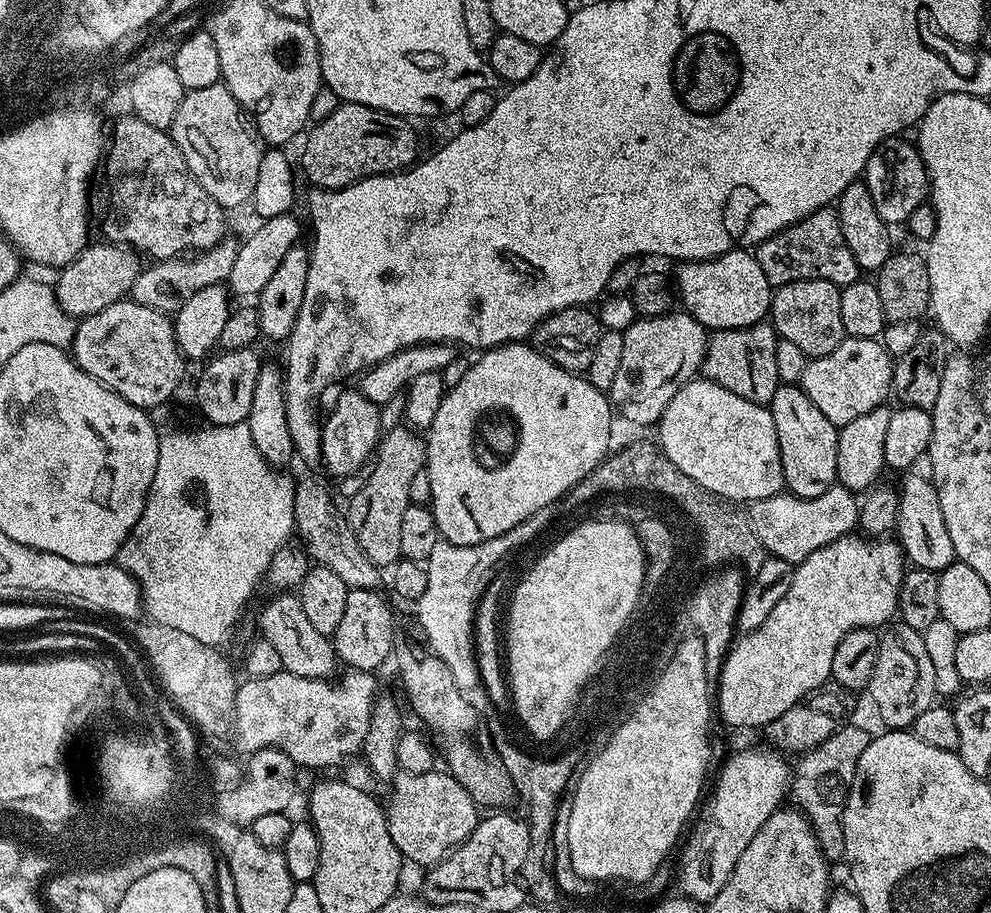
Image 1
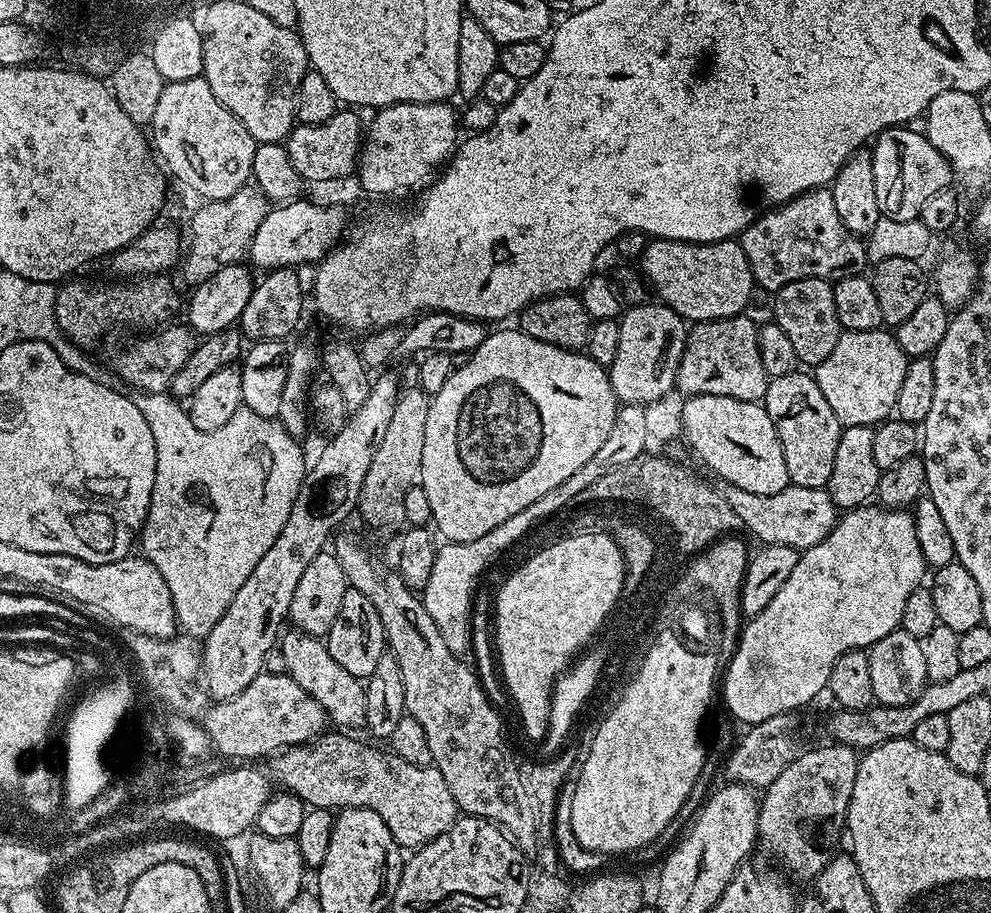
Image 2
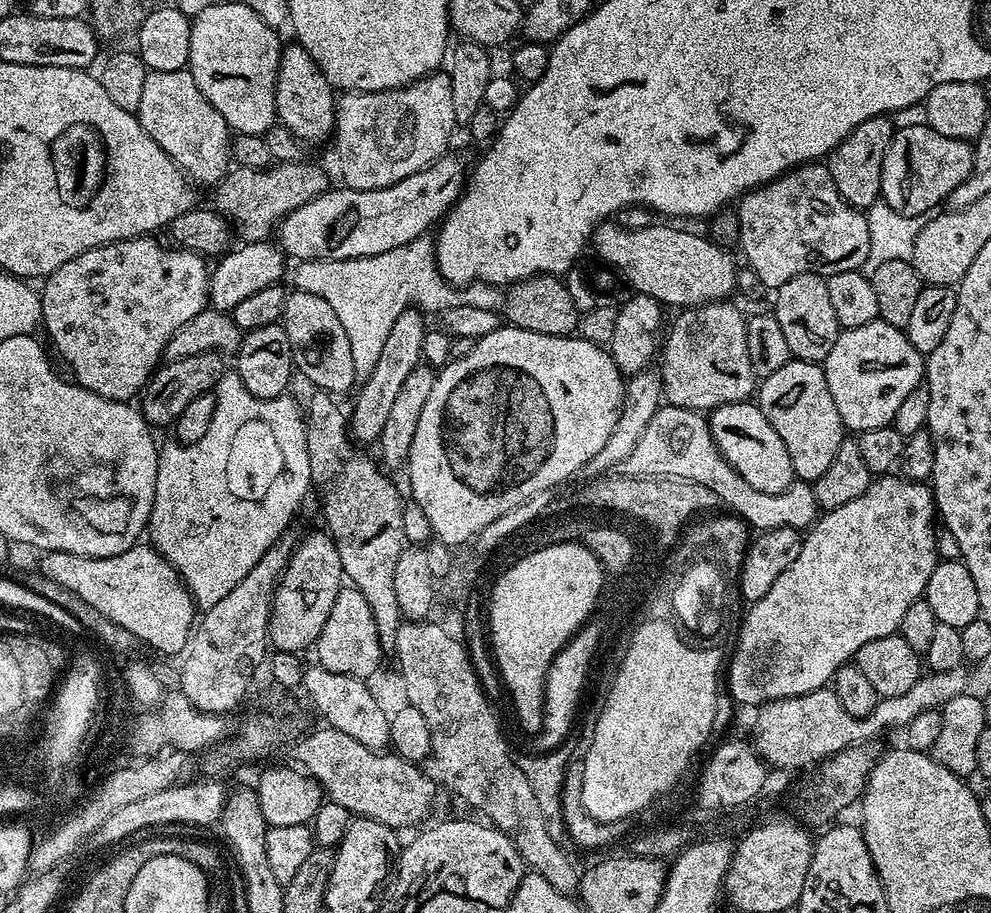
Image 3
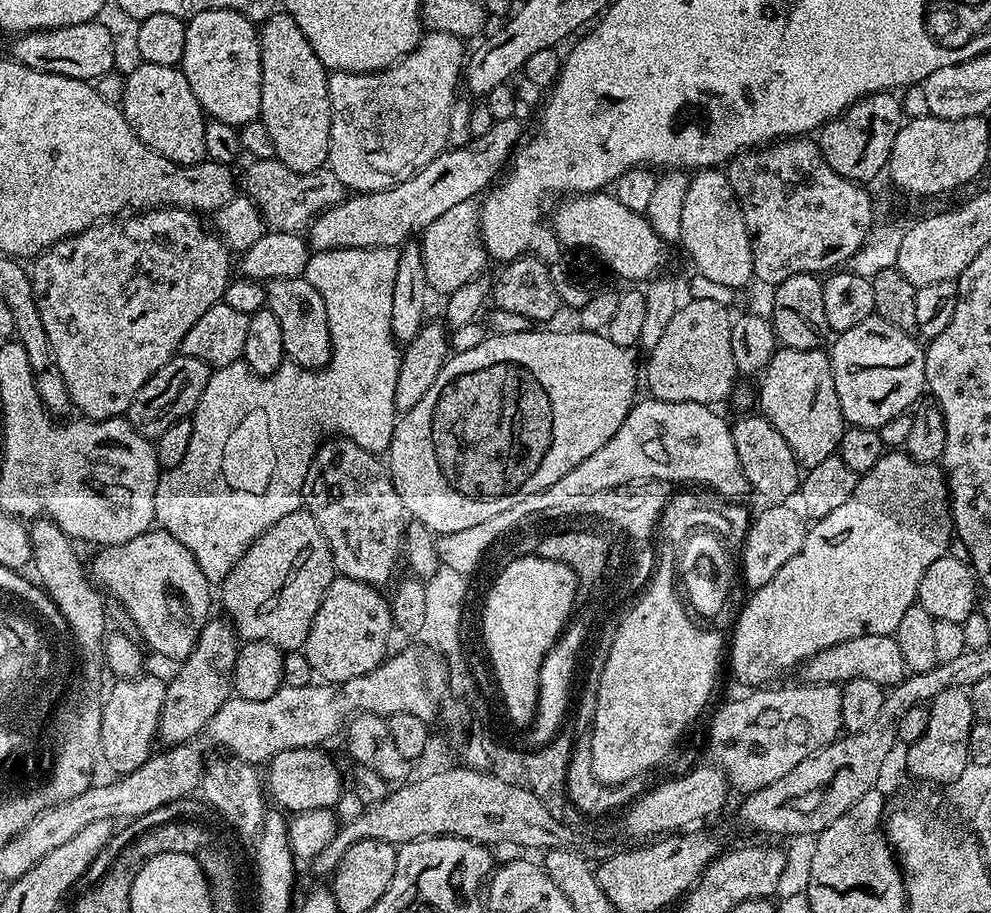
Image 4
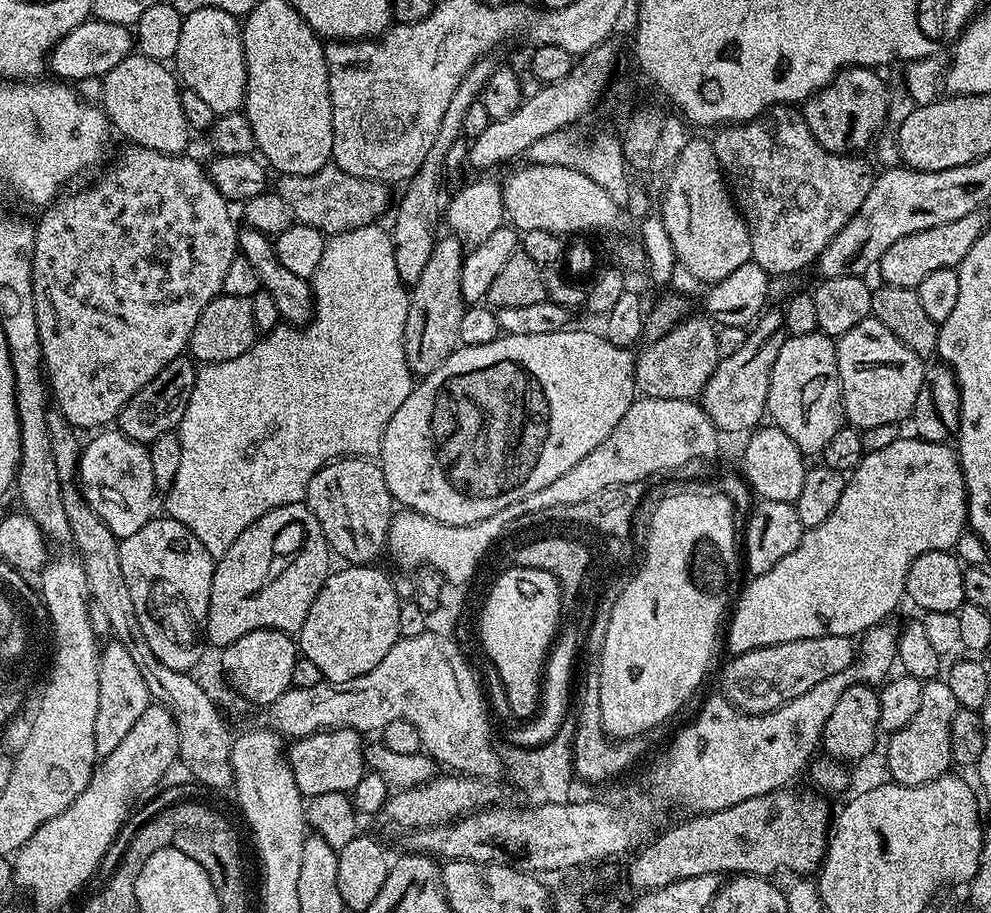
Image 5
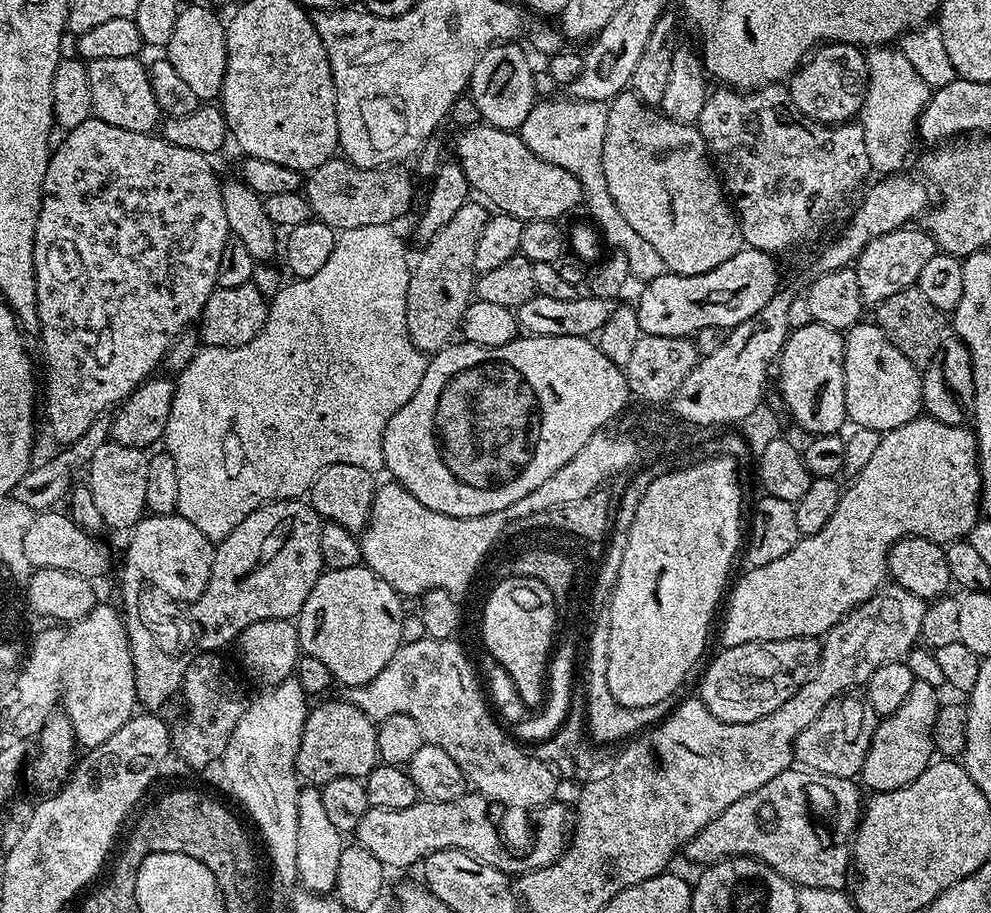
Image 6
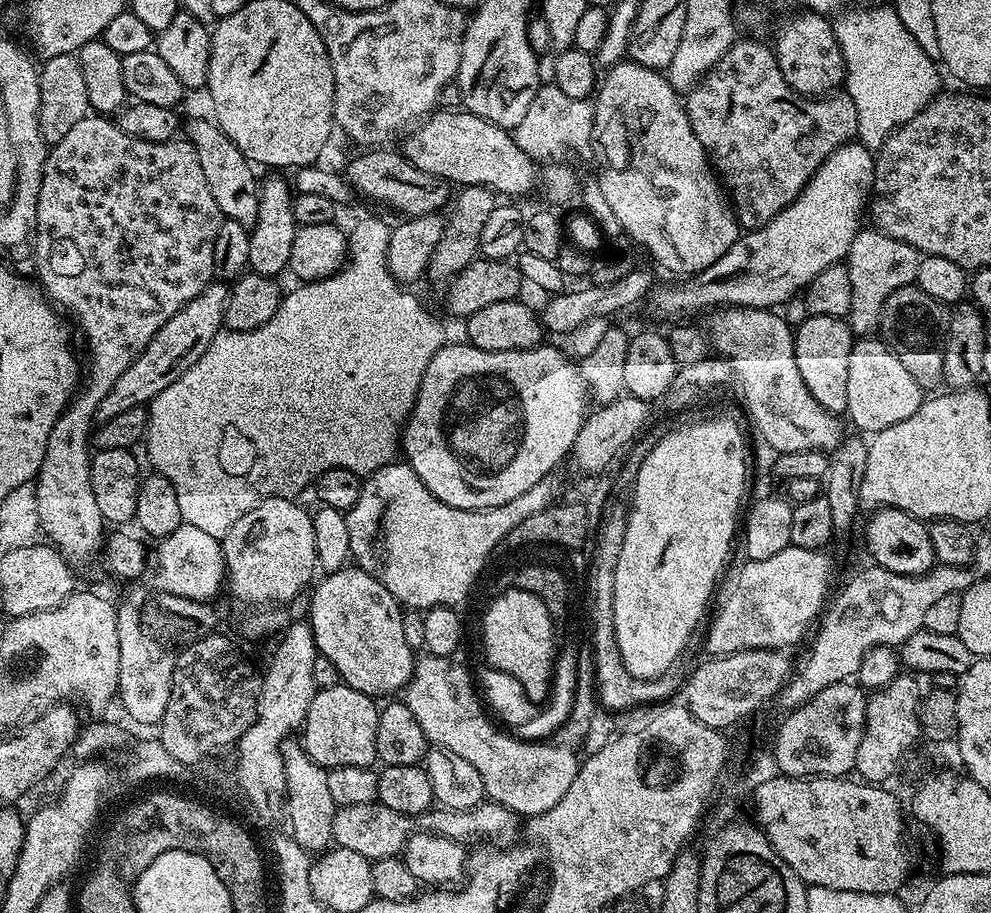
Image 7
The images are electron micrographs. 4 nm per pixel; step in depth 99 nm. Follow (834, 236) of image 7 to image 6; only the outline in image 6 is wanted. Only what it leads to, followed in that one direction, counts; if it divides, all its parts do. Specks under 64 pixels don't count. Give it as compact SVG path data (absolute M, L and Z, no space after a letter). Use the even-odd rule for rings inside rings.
M745 246L738 254L734 254L734 258L730 258L730 262L722 262L722 266L706 270L706 274L680 276L677 272L667 271L663 276L654 278L640 288L640 297L634 301L641 333L666 338L692 338L704 328L722 327L731 330L738 327L742 322L746 322L746 318L754 318L754 314L758 314L758 310L762 310L762 306L766 306L766 302L774 298L776 289L781 287L782 280L779 270L776 269L776 260L777 257L771 252Z

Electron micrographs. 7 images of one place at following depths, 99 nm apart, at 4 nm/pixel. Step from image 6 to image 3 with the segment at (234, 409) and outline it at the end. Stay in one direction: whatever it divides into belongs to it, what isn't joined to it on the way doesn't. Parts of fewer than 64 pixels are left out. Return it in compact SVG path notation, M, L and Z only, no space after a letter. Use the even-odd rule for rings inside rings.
M386 250L386 254L363 256L357 260L302 260L295 265L300 275L301 292L316 292L318 298L326 298L342 322L342 330L350 338L350 354L354 356L357 373L374 370L378 354L390 334L390 322L398 322L396 300L406 292L406 286L414 286L416 276L410 274L408 252ZM228 370L214 386L214 395L214 418L210 418L210 426L198 442L171 442L160 448L158 478L147 526L150 536L152 532L151 547L175 566L200 610L226 598L254 570L258 558L289 531L288 523L295 518L308 488L313 487L304 433L306 416L292 394L273 400L254 398L242 386L239 374Z

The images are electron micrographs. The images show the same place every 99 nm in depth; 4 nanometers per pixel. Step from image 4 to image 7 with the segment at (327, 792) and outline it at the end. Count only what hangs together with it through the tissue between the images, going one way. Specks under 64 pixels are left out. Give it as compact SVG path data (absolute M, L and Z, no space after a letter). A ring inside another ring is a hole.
M343 682L319 689L310 702L310 710L306 710L302 725L302 743L306 754L318 766L329 770L342 766L372 768L377 763L379 717L377 701L362 694L362 690L354 690Z

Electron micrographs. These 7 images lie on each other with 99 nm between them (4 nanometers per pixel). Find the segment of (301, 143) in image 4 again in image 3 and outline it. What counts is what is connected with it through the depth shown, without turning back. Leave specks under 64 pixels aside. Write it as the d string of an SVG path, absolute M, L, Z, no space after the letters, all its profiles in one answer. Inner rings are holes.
M295 42L289 44L289 48L287 45L280 54L276 79L276 119L283 128L290 130L290 134L305 145L320 144L336 131L338 100L331 82L322 74L314 58L306 54L302 45Z

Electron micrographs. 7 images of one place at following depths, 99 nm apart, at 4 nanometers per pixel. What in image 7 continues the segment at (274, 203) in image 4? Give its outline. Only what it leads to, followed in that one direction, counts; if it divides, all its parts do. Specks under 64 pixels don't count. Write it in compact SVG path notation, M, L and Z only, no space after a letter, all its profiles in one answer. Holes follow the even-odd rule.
M380 146L375 150L364 150L361 156L356 156L348 164L346 179L357 193L360 192L368 200L376 204L385 204L396 212L405 212L405 217L431 216L441 211L440 207L450 200L449 185L438 179L434 174L426 174L418 170L399 151L388 152L387 147Z

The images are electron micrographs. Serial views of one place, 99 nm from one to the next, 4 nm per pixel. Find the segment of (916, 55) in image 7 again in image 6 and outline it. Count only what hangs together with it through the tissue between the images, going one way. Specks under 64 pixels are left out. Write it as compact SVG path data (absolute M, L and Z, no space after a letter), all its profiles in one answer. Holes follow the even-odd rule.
M876 46L867 53L868 89L858 122L865 137L866 154L872 172L880 176L899 173L917 135L920 115L930 95L930 87L922 80L909 59L896 46Z

